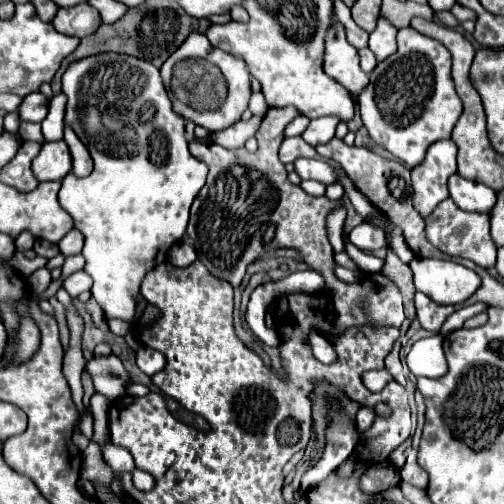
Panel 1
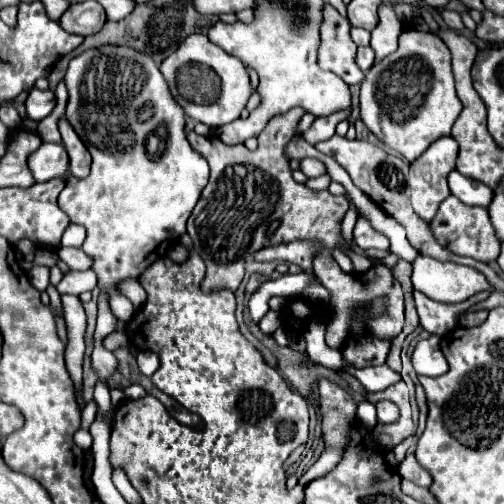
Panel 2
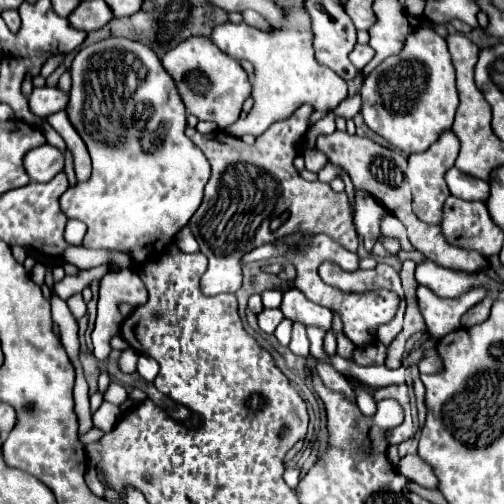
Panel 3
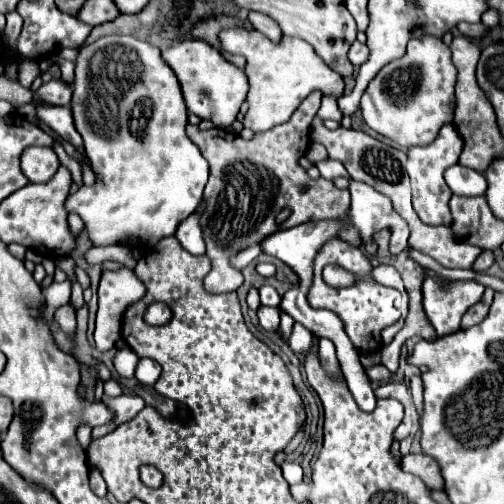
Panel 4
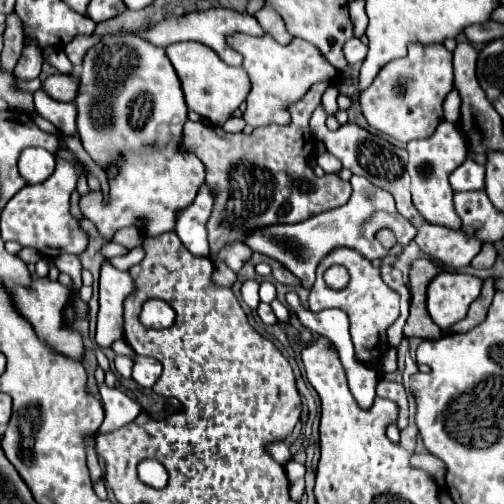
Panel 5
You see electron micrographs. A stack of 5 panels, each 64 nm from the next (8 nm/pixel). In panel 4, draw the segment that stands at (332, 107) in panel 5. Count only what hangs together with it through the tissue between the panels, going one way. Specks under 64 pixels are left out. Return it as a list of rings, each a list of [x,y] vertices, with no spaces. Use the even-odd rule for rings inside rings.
[[[323,96],[318,116],[323,120],[332,119],[341,124],[343,114],[338,108],[337,100],[333,96]]]

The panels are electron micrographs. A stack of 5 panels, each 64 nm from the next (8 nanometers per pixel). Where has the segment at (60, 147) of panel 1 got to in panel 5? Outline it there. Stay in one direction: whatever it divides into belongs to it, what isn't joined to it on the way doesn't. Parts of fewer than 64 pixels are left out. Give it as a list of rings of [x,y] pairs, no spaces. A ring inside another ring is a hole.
[[[28,148],[18,158],[20,176],[28,184],[40,184],[54,172],[54,156],[44,148]]]

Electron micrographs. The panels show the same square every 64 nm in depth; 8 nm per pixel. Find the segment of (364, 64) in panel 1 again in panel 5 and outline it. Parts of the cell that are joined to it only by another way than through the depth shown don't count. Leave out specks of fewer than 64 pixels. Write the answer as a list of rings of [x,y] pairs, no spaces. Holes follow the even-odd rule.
[[[352,38],[348,40],[348,44],[344,44],[344,58],[354,64],[354,62],[362,62],[366,58],[366,46],[358,40],[358,38]]]

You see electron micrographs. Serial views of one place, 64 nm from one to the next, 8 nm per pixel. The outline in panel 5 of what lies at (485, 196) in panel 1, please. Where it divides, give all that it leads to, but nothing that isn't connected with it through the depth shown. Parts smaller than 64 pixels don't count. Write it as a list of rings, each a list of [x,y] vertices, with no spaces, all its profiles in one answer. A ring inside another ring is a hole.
[[[466,160],[450,174],[450,184],[454,192],[468,192],[484,188],[484,164],[476,164],[474,160]]]

